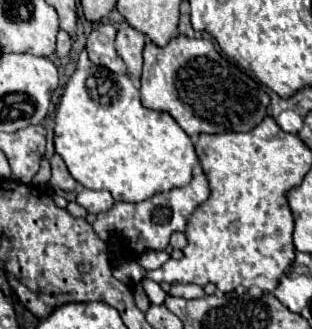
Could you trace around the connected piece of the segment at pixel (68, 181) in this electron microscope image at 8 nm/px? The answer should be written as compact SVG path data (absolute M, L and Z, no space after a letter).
M54 155L52 161L50 161L50 165L52 165L52 179L50 179L50 183L54 187L66 191L66 193L76 191L76 179L68 173L68 169L66 169L64 161L60 159L60 155Z

